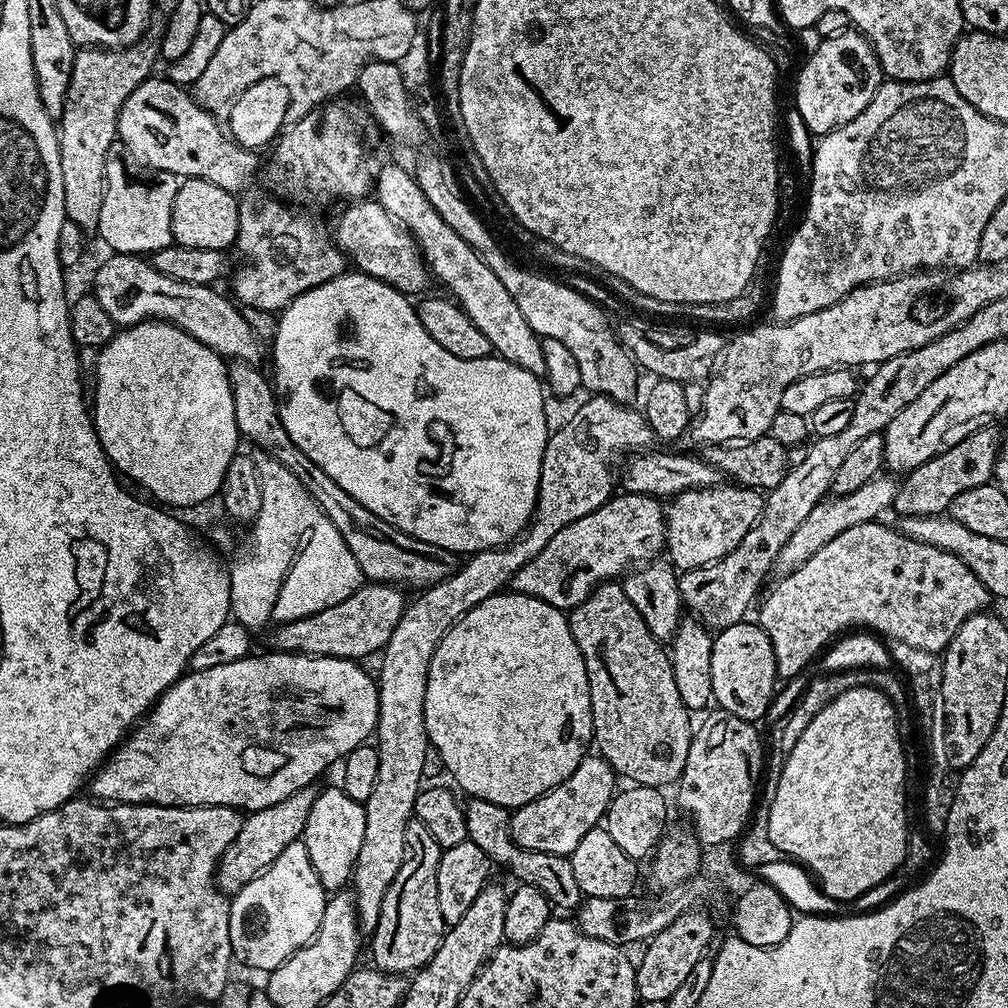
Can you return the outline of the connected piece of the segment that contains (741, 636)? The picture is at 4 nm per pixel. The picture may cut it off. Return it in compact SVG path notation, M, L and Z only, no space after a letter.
M741 622L721 628L715 633L710 654L710 682L712 683L712 699L722 710L730 714L738 714L738 718L760 722L768 712L768 703L772 700L772 691L778 685L776 674L776 659L774 646L770 646L770 638L760 627L759 623Z

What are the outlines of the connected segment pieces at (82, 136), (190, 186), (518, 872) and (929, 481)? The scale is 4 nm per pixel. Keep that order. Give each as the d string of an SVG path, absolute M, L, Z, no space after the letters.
M155 43L130 44L127 48L101 48L84 46L74 58L70 74L70 86L62 114L58 118L60 134L60 157L62 158L62 194L64 195L64 214L67 220L85 234L95 233L102 218L102 198L106 194L106 162L110 146L117 143L116 123L118 114L130 96L143 80L153 75L152 67L158 61L158 48Z
M185 179L174 194L172 211L172 238L182 246L198 246L198 250L231 249L238 234L238 214L240 206L237 197L231 192L214 186L214 182Z
M469 799L464 804L464 813L466 814L468 839L474 842L474 846L481 848L482 854L486 854L493 865L501 864L513 876L513 881L542 890L542 894L546 894L548 901L557 909L575 910L579 908L582 893L578 881L574 878L572 861L569 857L518 848L512 841L509 809L498 806L494 802Z
M979 428L972 430L977 432L964 434L969 436L962 437L960 441L957 439L951 446L945 447L940 455L930 458L899 481L892 508L900 511L901 517L943 516L962 491L982 486L993 479L1002 436L992 428Z

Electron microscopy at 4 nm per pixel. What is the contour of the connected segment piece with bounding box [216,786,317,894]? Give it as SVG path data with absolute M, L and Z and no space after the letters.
M309 786L290 794L290 798L274 806L266 806L244 816L244 825L242 830L238 830L238 838L234 838L234 842L222 854L220 865L216 867L216 884L221 892L234 894L242 890L246 882L250 882L260 872L265 872L270 862L274 862L274 858L278 858L278 854L290 846L290 842L303 837L306 818L310 814L310 806L314 806L316 794L317 789Z

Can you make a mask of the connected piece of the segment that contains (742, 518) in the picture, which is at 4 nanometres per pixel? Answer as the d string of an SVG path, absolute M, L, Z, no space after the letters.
M743 486L686 490L666 504L666 556L677 570L701 568L722 559L755 528L765 497L757 489Z

